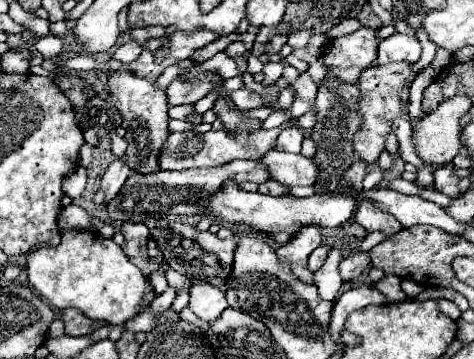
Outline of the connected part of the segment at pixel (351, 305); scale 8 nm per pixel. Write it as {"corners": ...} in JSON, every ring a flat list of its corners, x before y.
{"corners":[[361,285,361,287,355,287,355,289,349,289,345,293,341,293,339,301,333,305,333,313,331,313,331,323,329,323,329,331,335,331,335,335,339,335,343,331,343,323,345,319,357,311,357,309,363,309,367,305,381,305,381,303,387,303,387,297,377,291,377,289,371,289,367,285]]}

